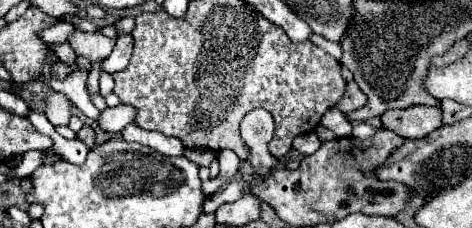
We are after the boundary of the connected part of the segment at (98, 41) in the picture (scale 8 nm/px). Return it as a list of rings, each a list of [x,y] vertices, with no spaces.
[[[78,29],[70,37],[70,45],[76,51],[76,55],[86,57],[90,63],[98,63],[110,55],[114,39],[108,39],[102,33],[86,33]]]

